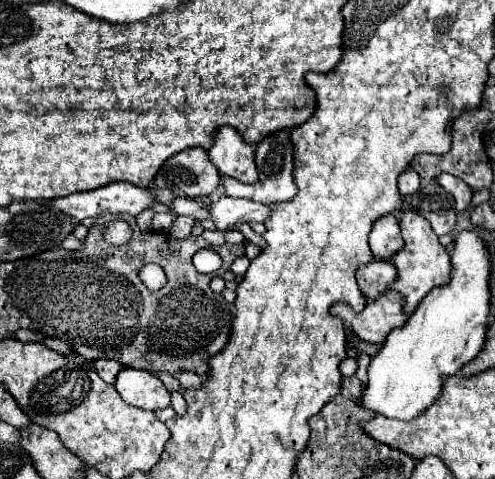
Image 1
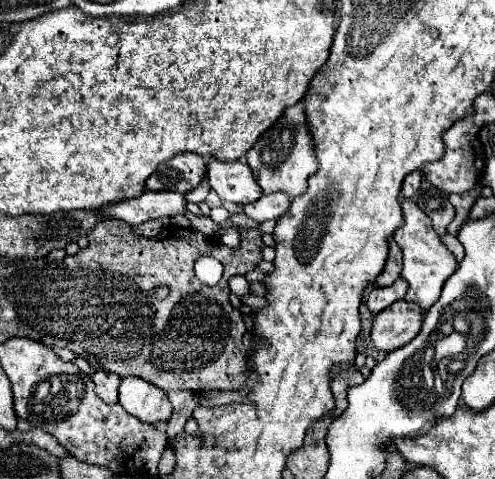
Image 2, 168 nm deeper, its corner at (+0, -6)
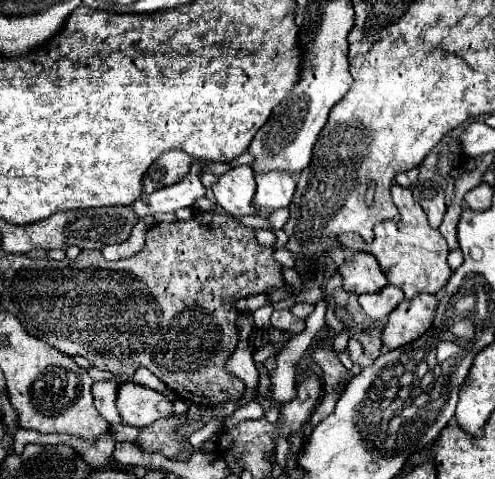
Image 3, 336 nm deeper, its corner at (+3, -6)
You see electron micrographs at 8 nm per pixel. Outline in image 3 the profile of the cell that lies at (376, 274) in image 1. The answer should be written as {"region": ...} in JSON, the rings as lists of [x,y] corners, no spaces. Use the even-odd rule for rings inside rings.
{"region":[[[392,284],[384,286],[382,290],[378,290],[374,294],[358,296],[358,302],[360,302],[362,310],[374,320],[386,318],[402,300],[404,300],[402,290],[398,286],[392,286]]]}

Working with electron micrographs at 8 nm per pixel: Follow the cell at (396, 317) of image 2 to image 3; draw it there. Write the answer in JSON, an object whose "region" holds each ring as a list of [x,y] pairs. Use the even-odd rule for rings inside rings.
{"region":[[[418,294],[414,300],[404,300],[386,320],[382,342],[390,350],[420,338],[434,320],[438,300],[434,294]]]}

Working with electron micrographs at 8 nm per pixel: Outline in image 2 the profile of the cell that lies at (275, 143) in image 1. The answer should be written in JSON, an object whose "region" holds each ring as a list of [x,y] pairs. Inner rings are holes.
{"region":[[[297,102],[293,108],[285,110],[281,120],[261,134],[257,144],[247,152],[246,160],[263,194],[285,192],[287,196],[295,198],[307,190],[307,178],[317,170],[317,160],[313,156],[311,136],[305,126],[303,102]]]}

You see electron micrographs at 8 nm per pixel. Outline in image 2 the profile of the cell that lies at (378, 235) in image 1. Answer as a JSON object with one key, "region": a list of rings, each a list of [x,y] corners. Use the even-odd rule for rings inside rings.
{"region":[[[391,236],[389,238],[389,256],[387,256],[387,262],[385,262],[385,268],[383,268],[381,276],[375,280],[375,286],[393,284],[393,280],[399,278],[399,272],[401,272],[401,248]]]}

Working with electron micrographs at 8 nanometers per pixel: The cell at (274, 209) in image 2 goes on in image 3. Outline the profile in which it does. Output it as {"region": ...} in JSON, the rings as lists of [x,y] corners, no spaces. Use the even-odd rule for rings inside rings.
{"region":[[[266,172],[256,176],[254,204],[258,208],[284,208],[292,202],[296,190],[296,178],[290,172]]]}

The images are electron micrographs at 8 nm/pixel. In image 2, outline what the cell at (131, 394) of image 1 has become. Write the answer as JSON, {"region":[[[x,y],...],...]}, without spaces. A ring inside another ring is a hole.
{"region":[[[137,376],[121,378],[119,404],[135,418],[149,424],[157,420],[169,420],[173,410],[167,400],[167,394],[161,392],[161,388],[153,388],[153,384],[137,380]]]}

